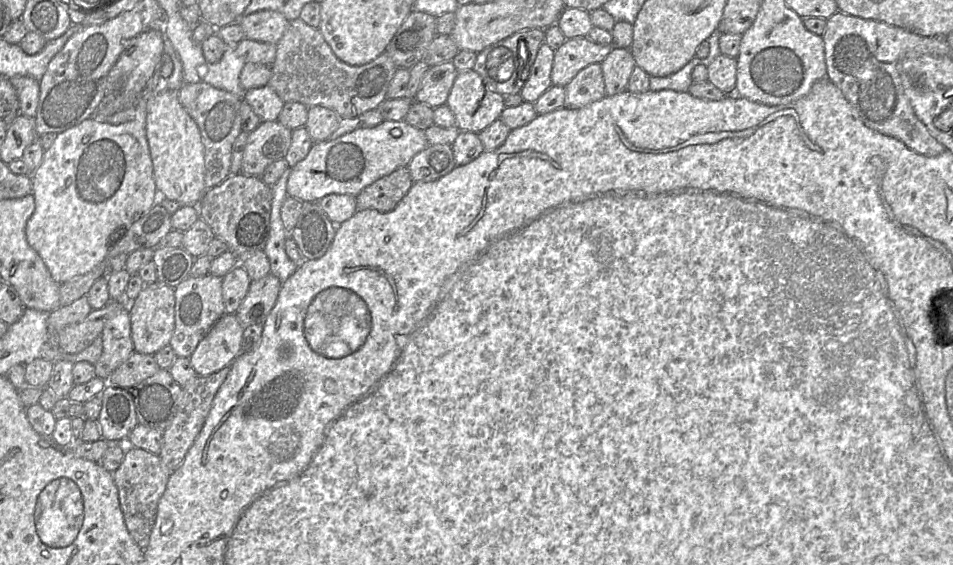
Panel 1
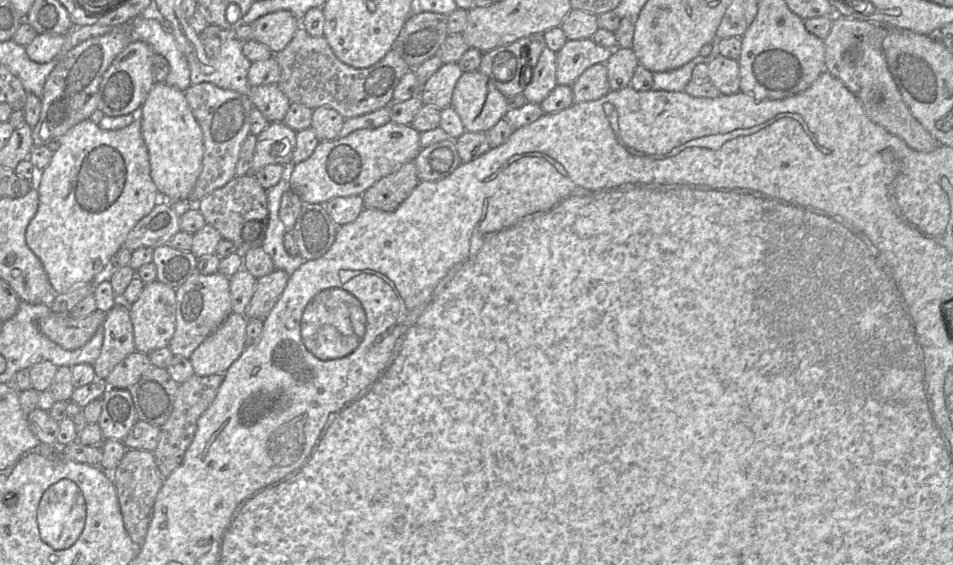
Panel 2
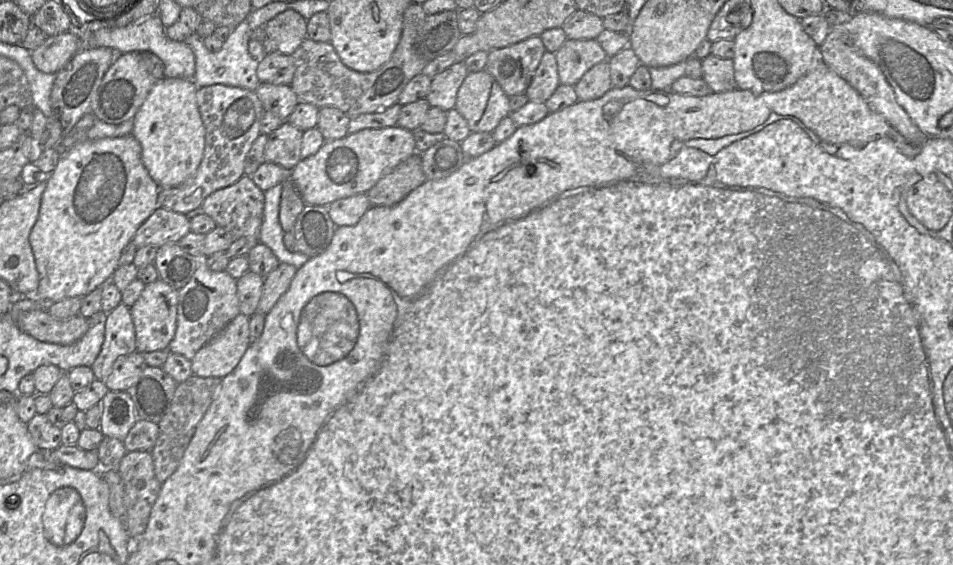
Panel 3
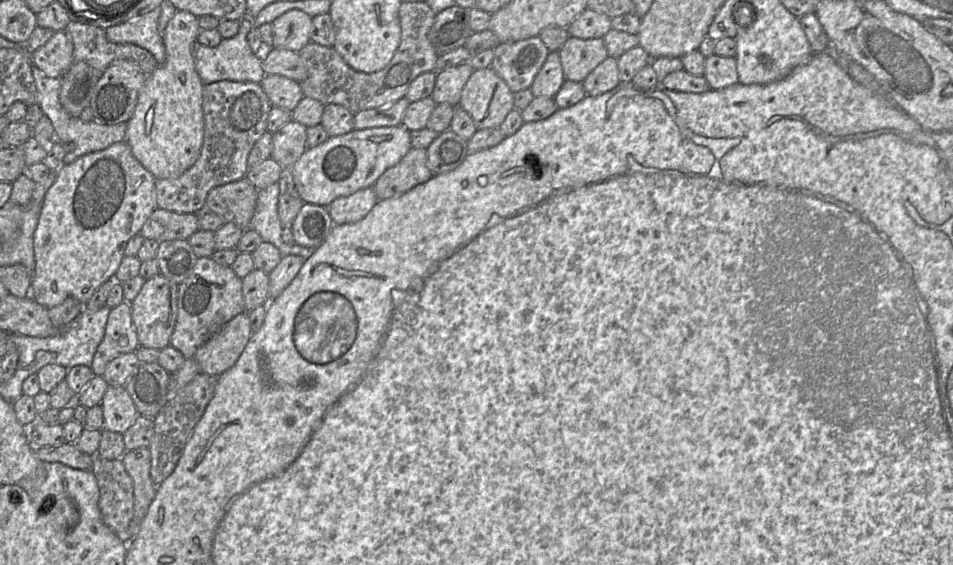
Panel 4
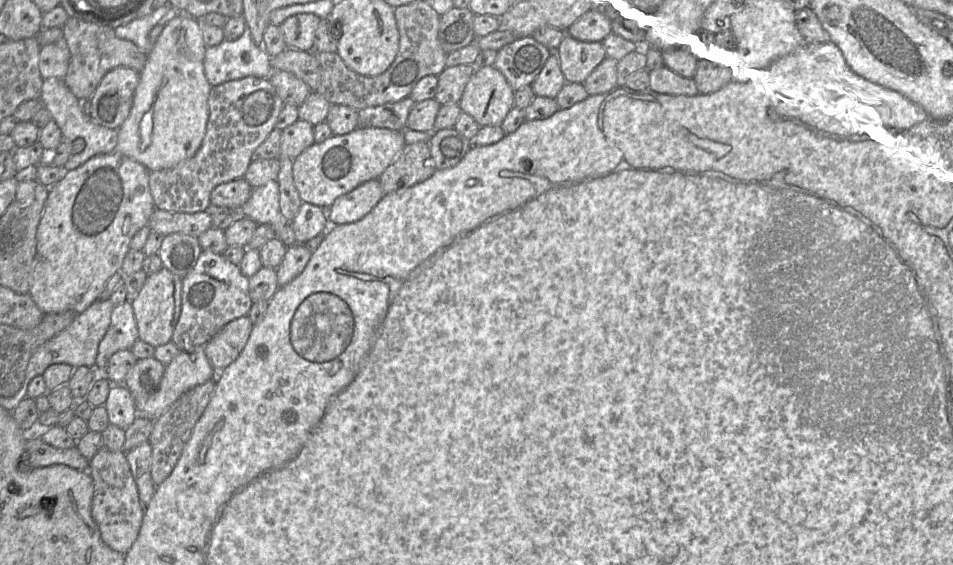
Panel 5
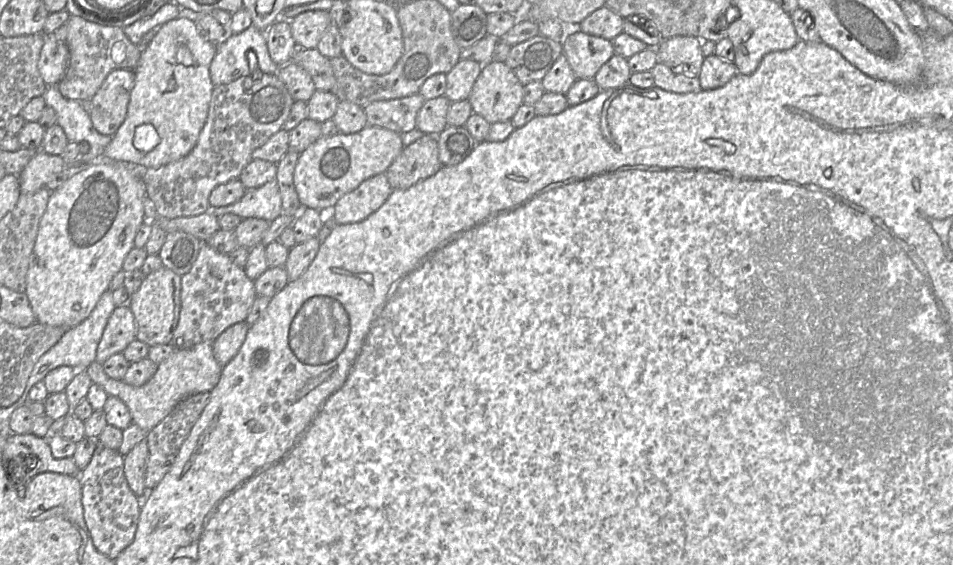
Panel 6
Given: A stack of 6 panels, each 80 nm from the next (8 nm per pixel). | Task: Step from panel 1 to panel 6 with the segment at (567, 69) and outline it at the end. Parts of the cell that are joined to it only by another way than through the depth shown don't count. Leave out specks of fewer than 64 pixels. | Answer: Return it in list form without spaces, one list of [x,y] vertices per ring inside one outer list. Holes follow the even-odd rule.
[[[570,29],[562,39],[562,52],[577,79],[593,79],[595,74],[615,53],[610,40]]]

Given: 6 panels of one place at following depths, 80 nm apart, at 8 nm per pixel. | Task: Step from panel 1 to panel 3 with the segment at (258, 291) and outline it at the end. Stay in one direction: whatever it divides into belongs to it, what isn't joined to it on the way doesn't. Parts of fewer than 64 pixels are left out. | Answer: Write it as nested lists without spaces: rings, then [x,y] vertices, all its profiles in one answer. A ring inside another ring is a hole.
[[[280,263],[276,269],[264,277],[261,298],[257,311],[267,314],[288,289],[297,268],[291,264]]]

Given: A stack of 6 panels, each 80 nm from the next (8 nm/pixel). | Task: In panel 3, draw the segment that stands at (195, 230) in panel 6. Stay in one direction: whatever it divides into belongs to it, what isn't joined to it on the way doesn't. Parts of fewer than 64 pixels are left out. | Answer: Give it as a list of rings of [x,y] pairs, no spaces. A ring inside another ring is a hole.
[[[161,206],[144,221],[131,240],[137,247],[160,247],[167,243],[176,243],[190,232],[189,217]]]

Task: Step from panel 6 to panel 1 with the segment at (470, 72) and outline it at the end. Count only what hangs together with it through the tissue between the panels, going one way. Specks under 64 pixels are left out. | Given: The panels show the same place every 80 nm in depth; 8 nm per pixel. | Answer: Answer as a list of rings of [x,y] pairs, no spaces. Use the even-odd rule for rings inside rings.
[[[451,61],[430,66],[426,71],[414,101],[432,108],[446,104],[448,95],[458,74]]]

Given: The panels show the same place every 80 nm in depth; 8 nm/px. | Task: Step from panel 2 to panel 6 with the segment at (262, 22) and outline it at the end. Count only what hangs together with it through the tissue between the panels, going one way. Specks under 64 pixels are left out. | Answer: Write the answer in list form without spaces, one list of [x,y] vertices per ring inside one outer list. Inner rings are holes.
[[[306,11],[295,16],[290,20],[290,27],[297,47],[315,49],[331,23],[329,11]]]

